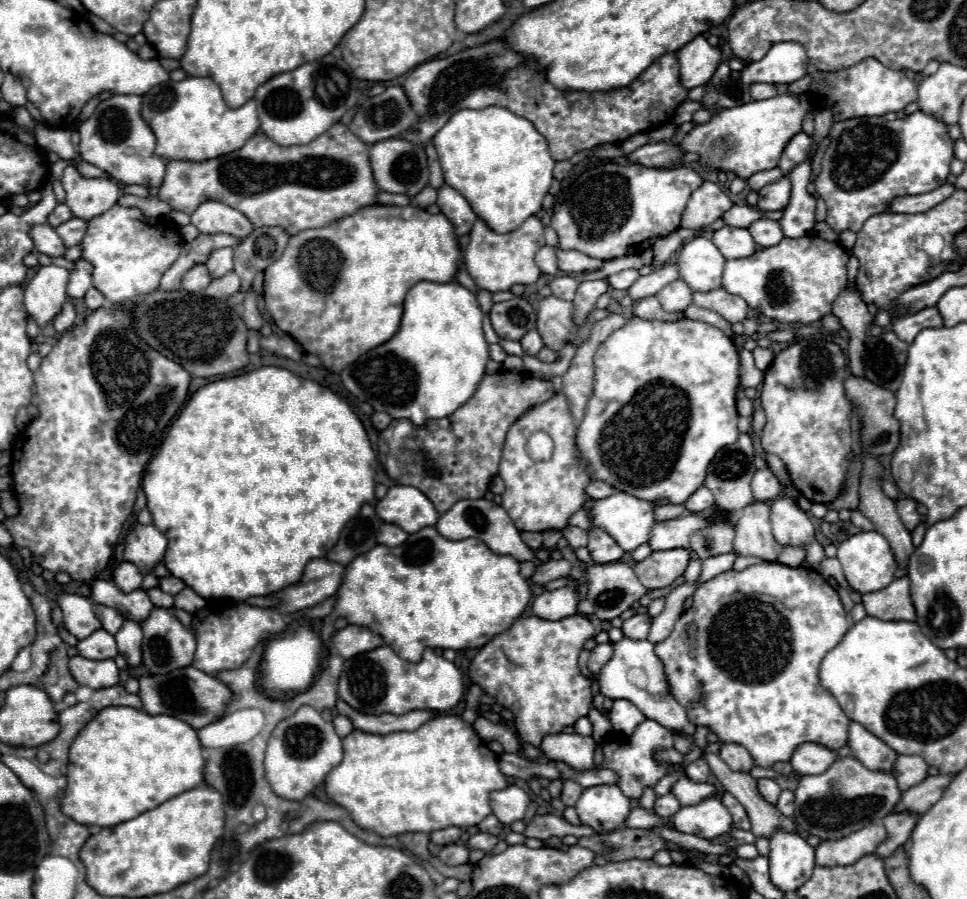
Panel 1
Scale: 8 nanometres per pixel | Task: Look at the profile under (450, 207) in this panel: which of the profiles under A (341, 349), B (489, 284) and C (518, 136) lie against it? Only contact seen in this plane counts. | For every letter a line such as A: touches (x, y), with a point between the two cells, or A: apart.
A: touches (450, 222)
B: touches (472, 226)
C: touches (463, 198)

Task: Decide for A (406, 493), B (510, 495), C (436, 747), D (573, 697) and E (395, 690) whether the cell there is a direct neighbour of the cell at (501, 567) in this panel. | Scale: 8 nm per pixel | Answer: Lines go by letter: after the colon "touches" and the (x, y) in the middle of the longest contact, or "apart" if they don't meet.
A: touches (421, 528)
B: apart
C: apart
D: touches (503, 631)
E: touches (404, 658)

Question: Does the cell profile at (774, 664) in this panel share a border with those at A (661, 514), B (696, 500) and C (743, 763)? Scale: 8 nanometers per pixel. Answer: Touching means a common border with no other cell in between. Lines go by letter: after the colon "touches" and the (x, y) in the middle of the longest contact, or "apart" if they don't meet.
A: apart
B: apart
C: touches (745, 748)

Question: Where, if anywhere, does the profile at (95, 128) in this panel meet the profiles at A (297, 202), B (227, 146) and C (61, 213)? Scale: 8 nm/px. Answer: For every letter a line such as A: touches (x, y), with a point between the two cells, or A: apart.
A: touches (164, 174)
B: touches (151, 132)
C: apart

